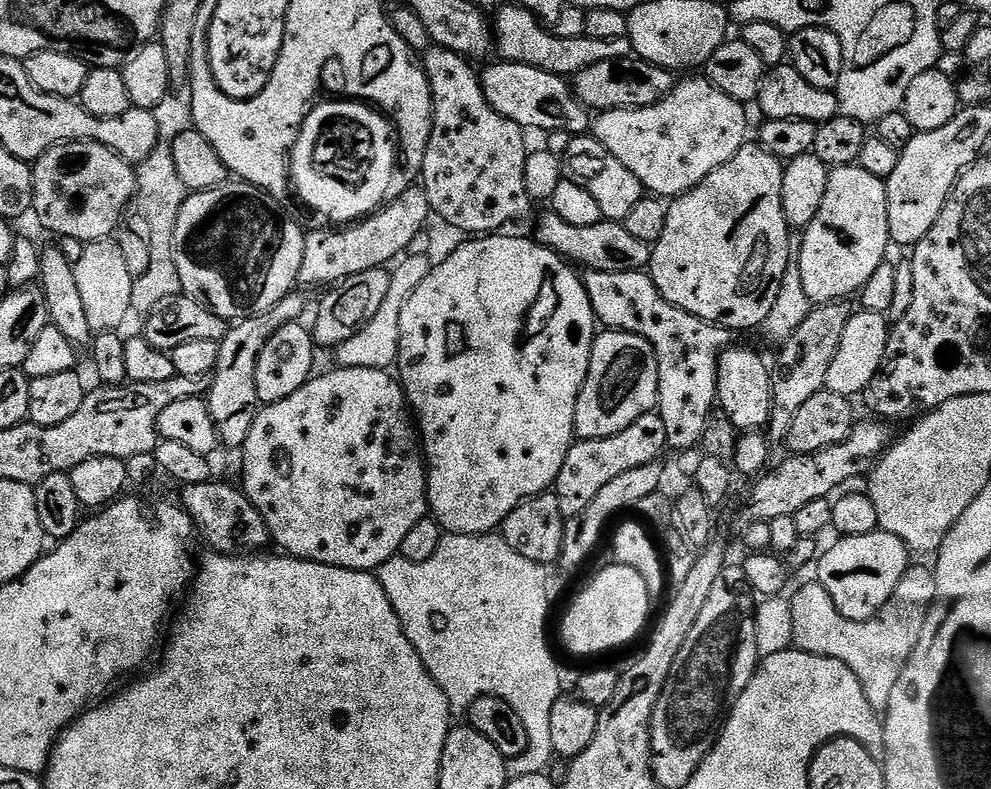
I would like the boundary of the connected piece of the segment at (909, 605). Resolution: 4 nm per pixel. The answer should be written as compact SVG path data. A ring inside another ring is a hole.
M910 566L898 582L898 590L882 606L882 610L872 620L851 620L834 606L834 598L818 582L800 588L792 604L787 595L769 596L756 605L756 637L758 654L761 658L782 654L795 645L799 651L829 656L842 666L846 666L858 678L866 694L866 702L878 713L887 713L890 694L898 686L898 678L906 662L922 638L922 628L926 626L928 611L936 598L936 574L931 567Z

